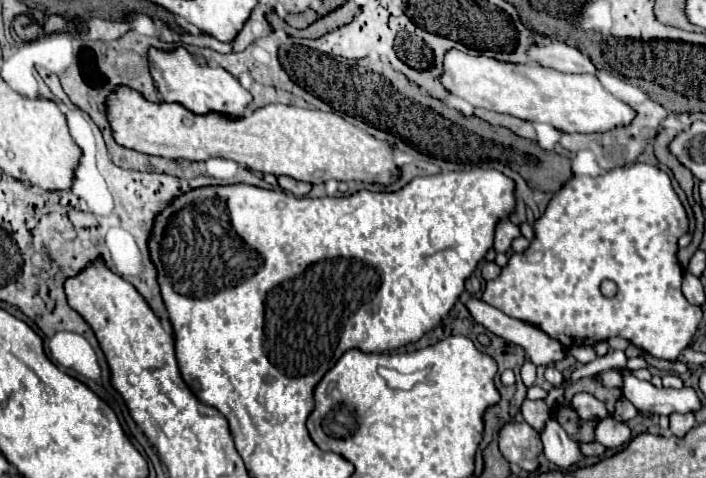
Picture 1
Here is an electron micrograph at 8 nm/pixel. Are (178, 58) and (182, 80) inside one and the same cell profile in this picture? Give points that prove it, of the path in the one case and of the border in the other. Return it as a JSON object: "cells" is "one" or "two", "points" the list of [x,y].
{"cells":"one","points":[[186,68]]}

